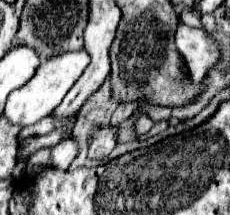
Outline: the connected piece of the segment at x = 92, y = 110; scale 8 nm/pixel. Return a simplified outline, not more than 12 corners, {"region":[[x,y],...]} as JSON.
{"region":[[110,76],[79,112],[72,130],[79,153],[69,167],[106,165],[88,159],[85,145],[95,124],[110,124],[117,100]]}

